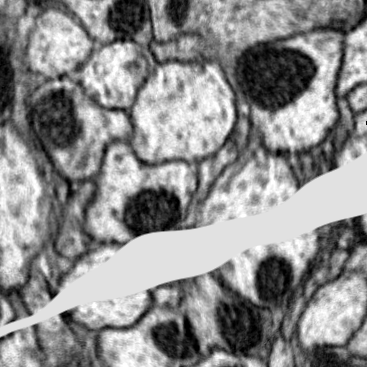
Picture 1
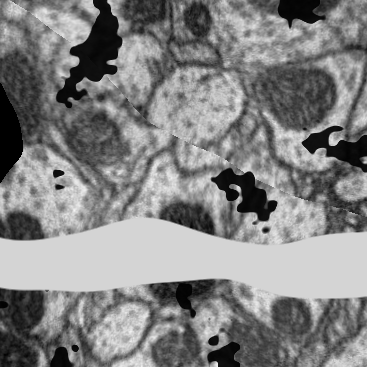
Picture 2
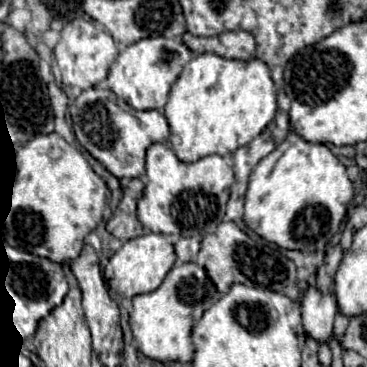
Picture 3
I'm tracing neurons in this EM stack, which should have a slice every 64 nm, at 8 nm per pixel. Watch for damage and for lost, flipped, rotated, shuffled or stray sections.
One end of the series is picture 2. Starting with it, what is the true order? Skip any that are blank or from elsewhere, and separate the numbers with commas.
2, 1, 3

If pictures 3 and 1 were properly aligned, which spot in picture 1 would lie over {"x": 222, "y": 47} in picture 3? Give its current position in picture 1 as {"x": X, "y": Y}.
{"x": 180, "y": 52}

